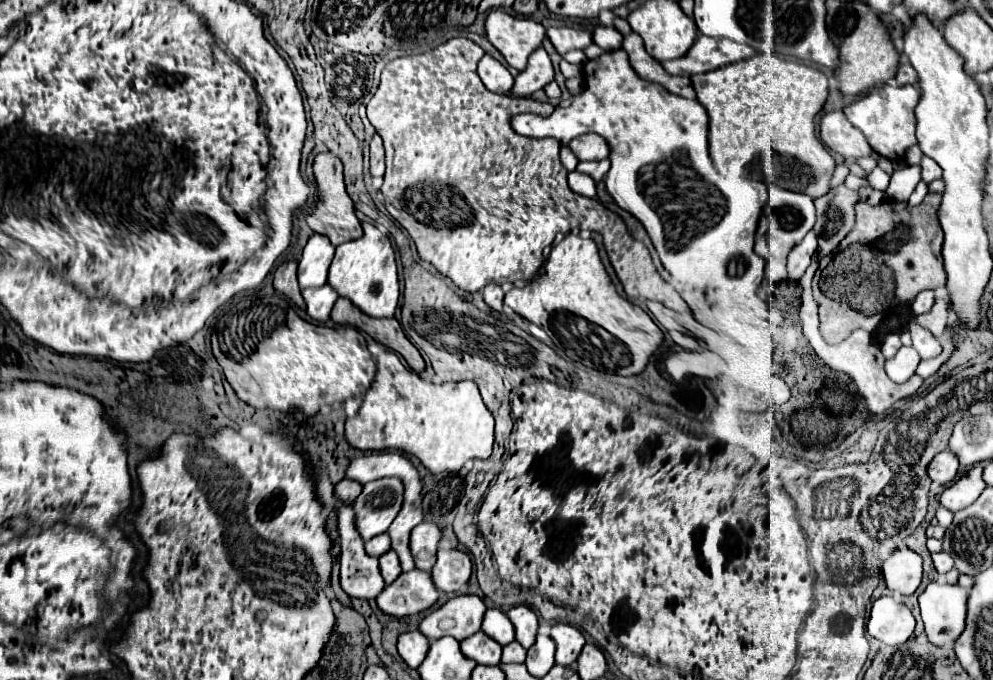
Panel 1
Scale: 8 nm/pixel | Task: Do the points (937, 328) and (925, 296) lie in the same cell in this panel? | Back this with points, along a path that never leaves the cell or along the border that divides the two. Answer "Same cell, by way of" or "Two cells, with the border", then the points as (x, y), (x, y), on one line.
Two cells, with the border (914, 317), (922, 316), (924, 313), (929, 313), (930, 309), (932, 309), (932, 307), (934, 306), (935, 296), (937, 294)

